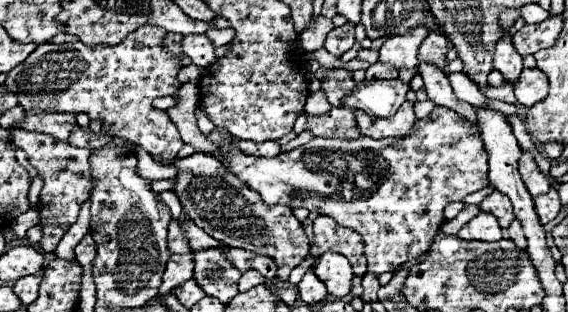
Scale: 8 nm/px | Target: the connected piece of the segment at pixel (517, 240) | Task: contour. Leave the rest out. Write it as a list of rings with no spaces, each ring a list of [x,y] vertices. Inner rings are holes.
[[[514,220],[508,228],[508,236],[514,240],[514,244],[518,244],[522,250],[526,250],[526,238],[524,238],[524,232],[522,232],[522,226],[518,220]]]

